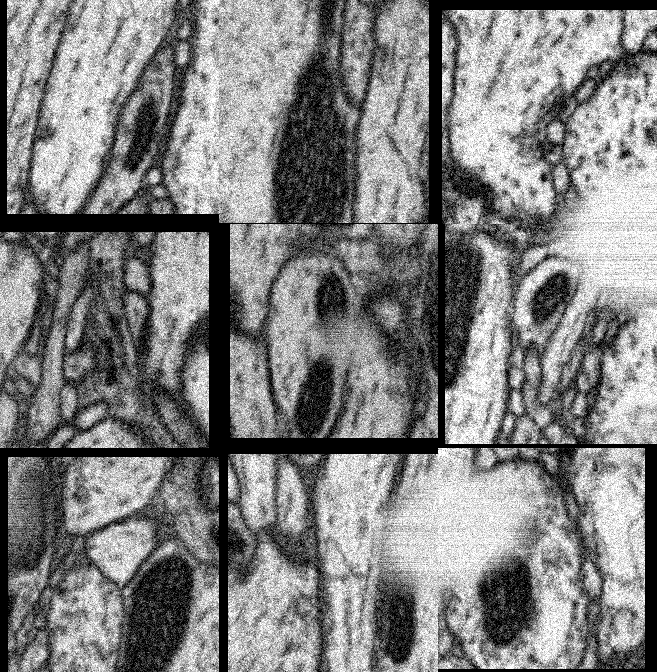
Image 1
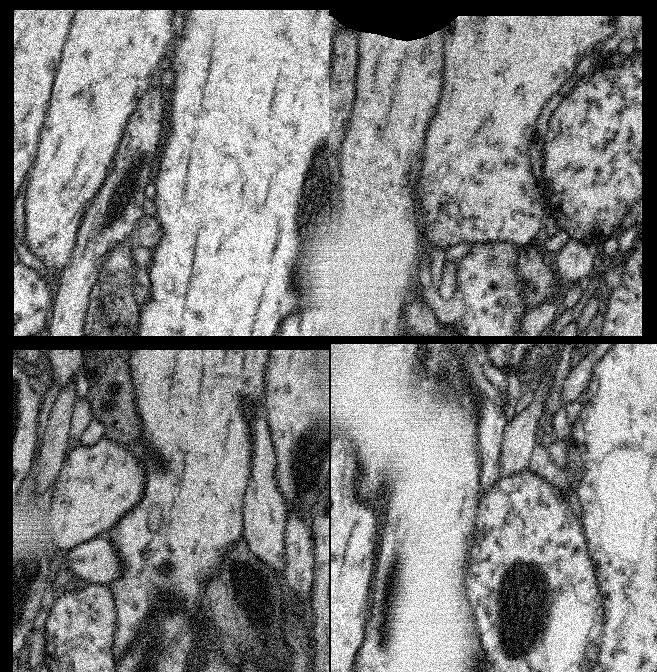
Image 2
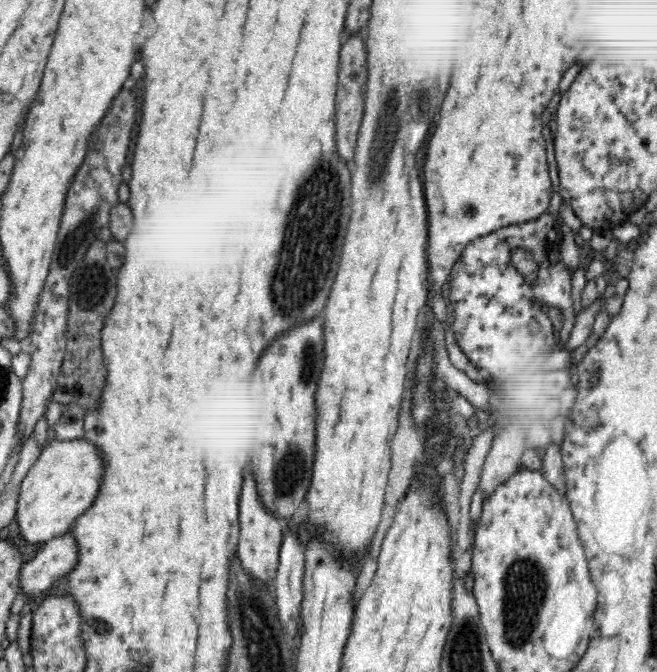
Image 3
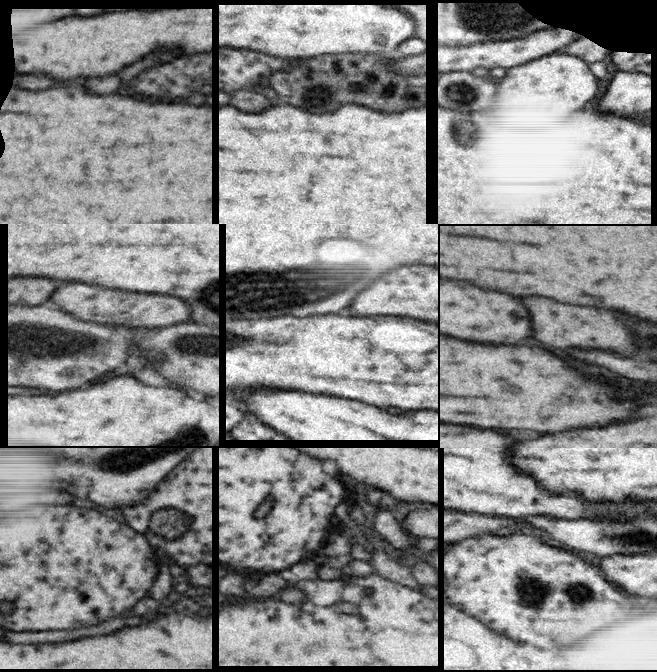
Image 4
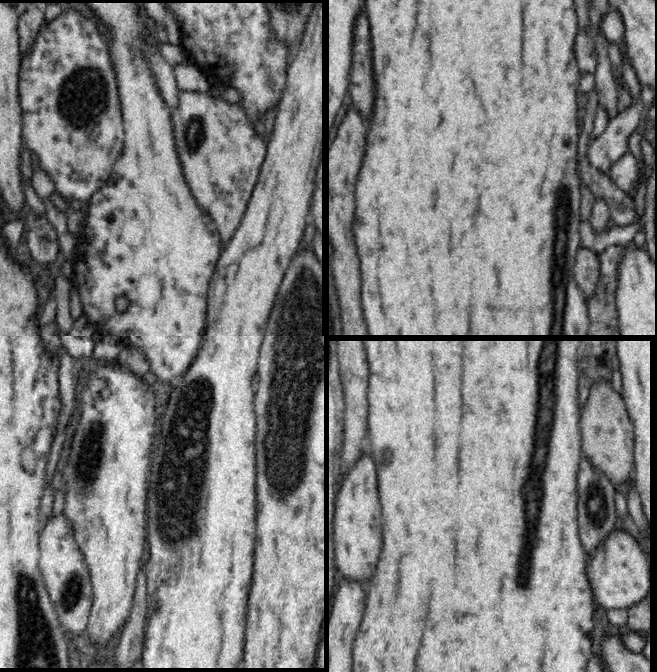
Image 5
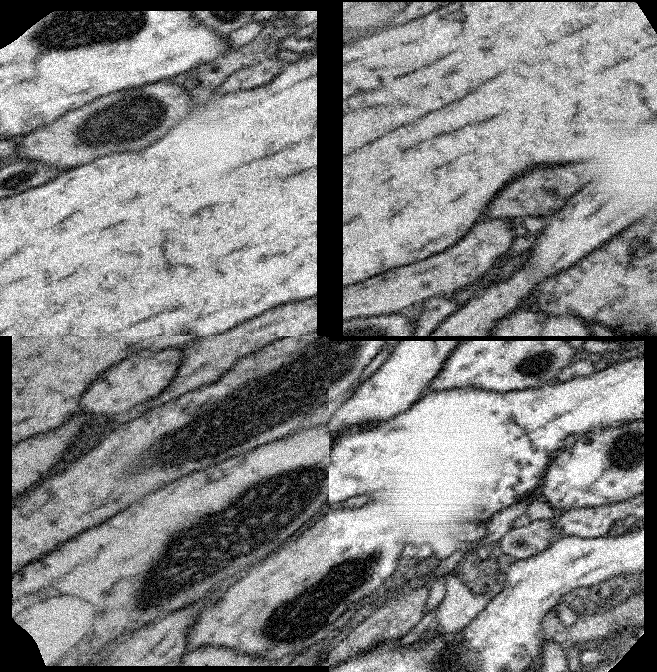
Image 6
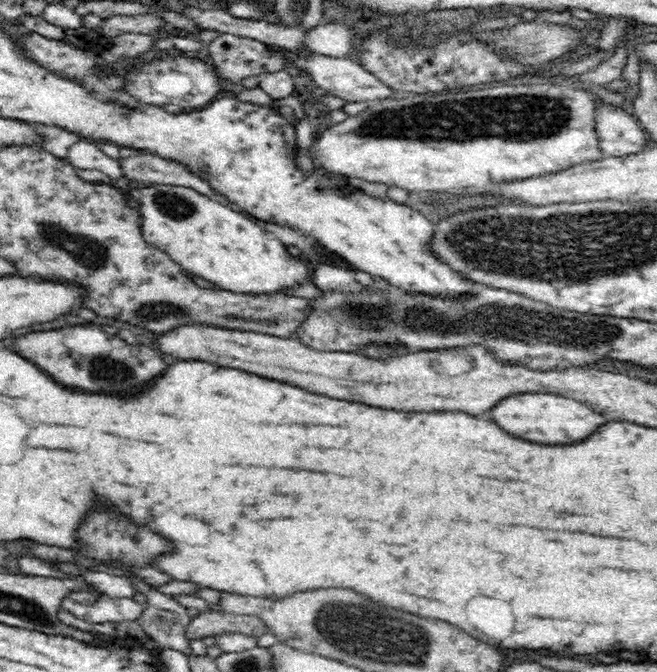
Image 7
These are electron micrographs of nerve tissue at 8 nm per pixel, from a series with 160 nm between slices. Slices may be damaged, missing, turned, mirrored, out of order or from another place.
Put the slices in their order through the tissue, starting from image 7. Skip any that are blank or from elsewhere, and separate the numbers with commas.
7, 6, 5, 4, 3, 2, 1

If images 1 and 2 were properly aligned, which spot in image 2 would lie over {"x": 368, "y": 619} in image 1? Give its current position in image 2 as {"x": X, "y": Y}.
{"x": 362, "y": 620}

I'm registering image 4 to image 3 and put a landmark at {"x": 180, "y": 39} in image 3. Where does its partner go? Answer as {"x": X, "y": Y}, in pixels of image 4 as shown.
{"x": 62, "y": 134}

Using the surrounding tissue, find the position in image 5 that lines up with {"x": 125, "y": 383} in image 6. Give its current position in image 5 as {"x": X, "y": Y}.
{"x": 364, "y": 557}

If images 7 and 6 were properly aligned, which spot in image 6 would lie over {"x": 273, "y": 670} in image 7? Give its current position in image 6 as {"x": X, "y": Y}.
{"x": 175, "y": 39}

